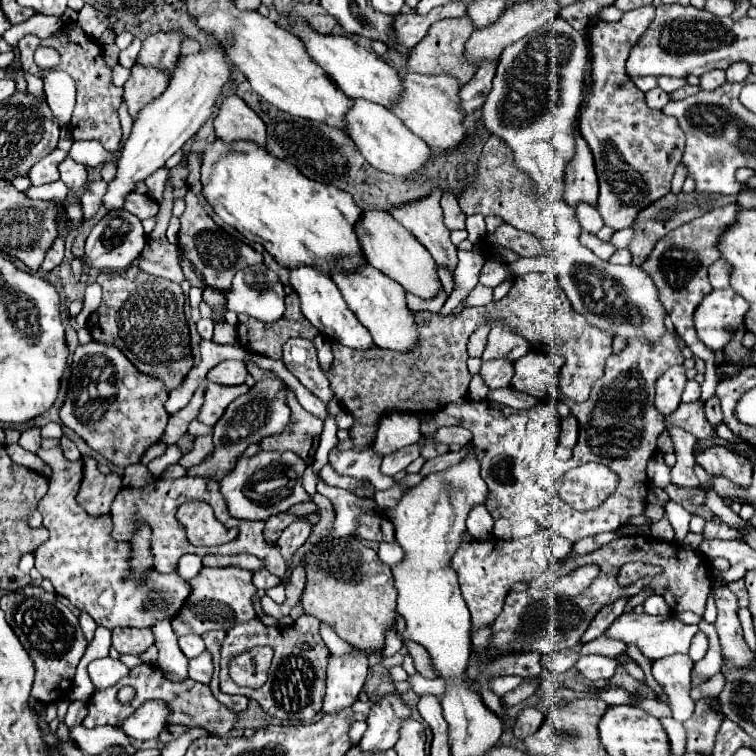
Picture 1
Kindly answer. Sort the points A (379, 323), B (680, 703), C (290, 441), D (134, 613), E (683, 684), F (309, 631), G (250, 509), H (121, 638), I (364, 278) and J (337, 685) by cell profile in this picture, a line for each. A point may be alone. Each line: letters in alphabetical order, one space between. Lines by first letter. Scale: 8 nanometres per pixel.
A I
B E
C
D
F
G
H
J

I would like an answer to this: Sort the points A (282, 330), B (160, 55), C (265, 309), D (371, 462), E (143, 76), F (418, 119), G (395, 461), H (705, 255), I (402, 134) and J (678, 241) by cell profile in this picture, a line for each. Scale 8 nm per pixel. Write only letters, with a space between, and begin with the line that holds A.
A
B
C
D
E
F
G
H J
I

